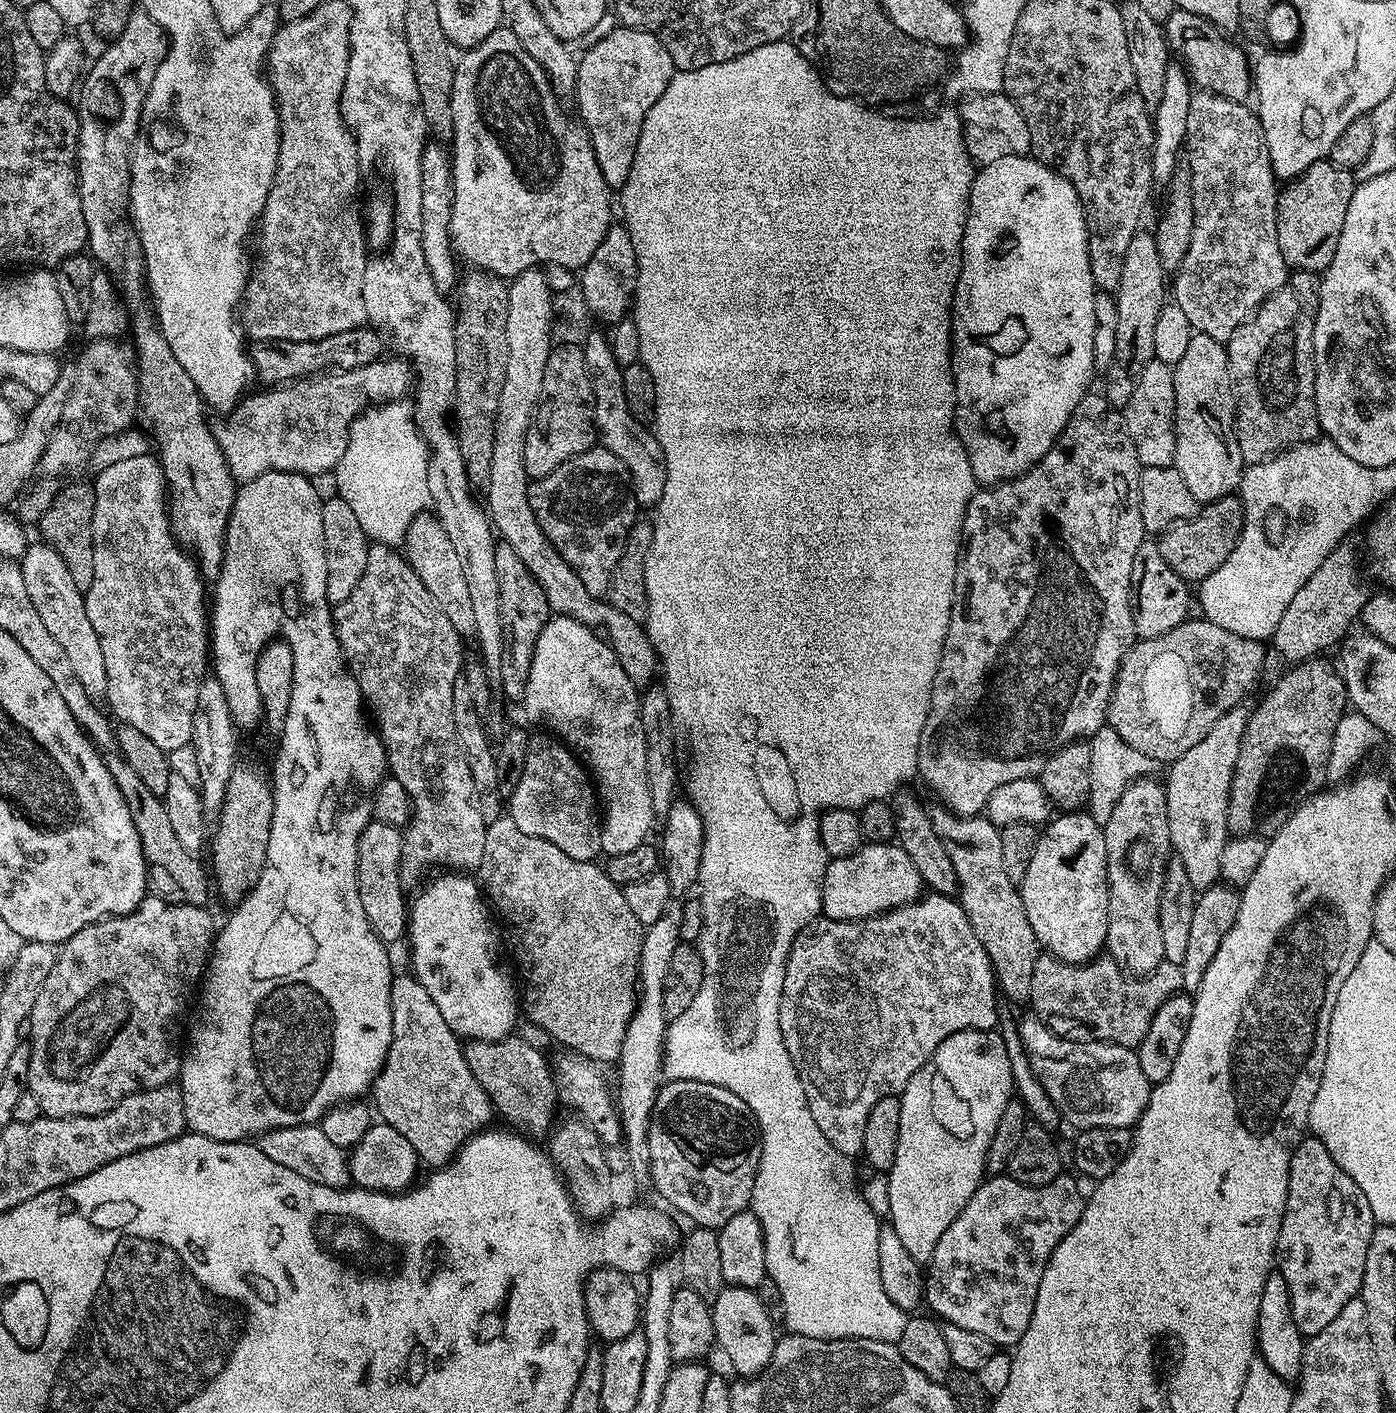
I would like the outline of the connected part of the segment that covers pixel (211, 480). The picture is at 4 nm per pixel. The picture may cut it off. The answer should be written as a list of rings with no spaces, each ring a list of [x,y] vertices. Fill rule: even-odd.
[[[136,10],[133,11],[130,22],[126,22],[126,30],[122,30],[120,39],[111,41],[105,47],[108,49],[93,64],[91,61],[78,88],[80,133],[76,146],[76,175],[82,198],[82,218],[86,218],[88,231],[87,251],[93,261],[114,279],[123,297],[123,304],[127,308],[133,344],[131,347],[134,349],[134,360],[136,356],[136,368],[140,371],[134,376],[138,382],[138,398],[136,399],[138,416],[139,419],[144,419],[145,429],[152,428],[151,439],[155,447],[156,444],[160,447],[158,461],[161,470],[164,471],[166,481],[168,527],[172,529],[176,543],[190,549],[196,566],[200,569],[201,577],[215,578],[219,576],[220,567],[224,561],[224,539],[228,533],[228,519],[236,501],[238,484],[232,479],[232,472],[229,471],[228,463],[216,442],[213,429],[210,424],[208,428],[207,422],[204,421],[206,405],[200,399],[200,392],[194,386],[194,382],[190,382],[190,374],[186,374],[186,370],[178,366],[178,358],[174,358],[174,350],[170,350],[159,324],[156,323],[154,310],[146,297],[144,251],[140,245],[140,239],[136,237],[136,229],[132,227],[128,203],[128,184],[132,181],[132,161],[129,153],[136,139],[136,133],[140,130],[140,115],[144,99],[150,90],[150,82],[154,82],[154,74],[158,66],[168,53],[168,42],[168,33],[164,31],[164,28],[158,26],[158,22],[154,22],[154,18],[150,18],[147,12]]]

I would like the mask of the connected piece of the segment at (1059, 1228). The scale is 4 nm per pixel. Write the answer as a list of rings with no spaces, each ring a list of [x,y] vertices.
[[[1009,1174],[989,1175],[981,1182],[962,1214],[950,1222],[950,1230],[938,1238],[938,1246],[934,1246],[932,1259],[926,1264],[924,1300],[941,1321],[962,1330],[974,1330],[974,1334],[990,1338],[997,1346],[1019,1344],[1022,1334],[1026,1334],[1026,1326],[1030,1326],[1030,1314],[1034,1314],[1034,1302],[1038,1298],[1038,1282],[1042,1282],[1050,1254],[1074,1230],[1084,1213],[1086,1196],[1076,1185],[1077,1177],[1072,1176],[1058,1175],[1046,1185],[1024,1185]]]

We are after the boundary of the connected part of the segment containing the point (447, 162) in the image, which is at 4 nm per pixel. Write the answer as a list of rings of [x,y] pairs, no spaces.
[[[440,142],[425,143],[422,150],[422,254],[426,257],[426,266],[434,286],[445,294],[457,287],[457,257],[452,250],[450,234],[450,214],[454,206],[454,186],[452,185],[452,157],[449,149]]]

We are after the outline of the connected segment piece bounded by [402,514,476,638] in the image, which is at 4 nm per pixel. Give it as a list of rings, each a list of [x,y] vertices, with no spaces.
[[[421,514],[413,518],[405,532],[402,555],[414,570],[414,574],[418,574],[422,586],[426,586],[426,590],[438,606],[438,610],[442,610],[442,614],[446,614],[450,626],[454,626],[454,630],[462,638],[475,637],[474,609],[472,599],[470,599],[470,590],[466,586],[462,562],[454,550],[454,545],[450,542],[450,538],[446,538],[446,530],[442,530],[435,515]]]

